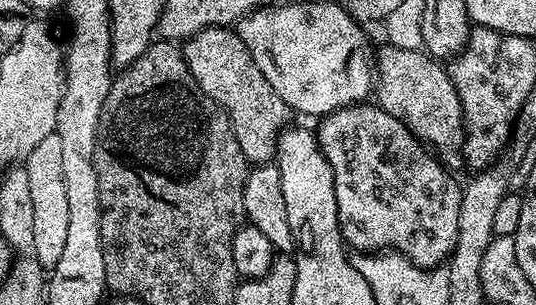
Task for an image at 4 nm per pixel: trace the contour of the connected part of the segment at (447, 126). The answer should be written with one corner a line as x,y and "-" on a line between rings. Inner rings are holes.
389,45
378,51
378,82
374,99
381,110
398,117
410,133
434,152
449,171
459,172
464,162
464,114
456,90
452,85
449,68
427,51
402,49

